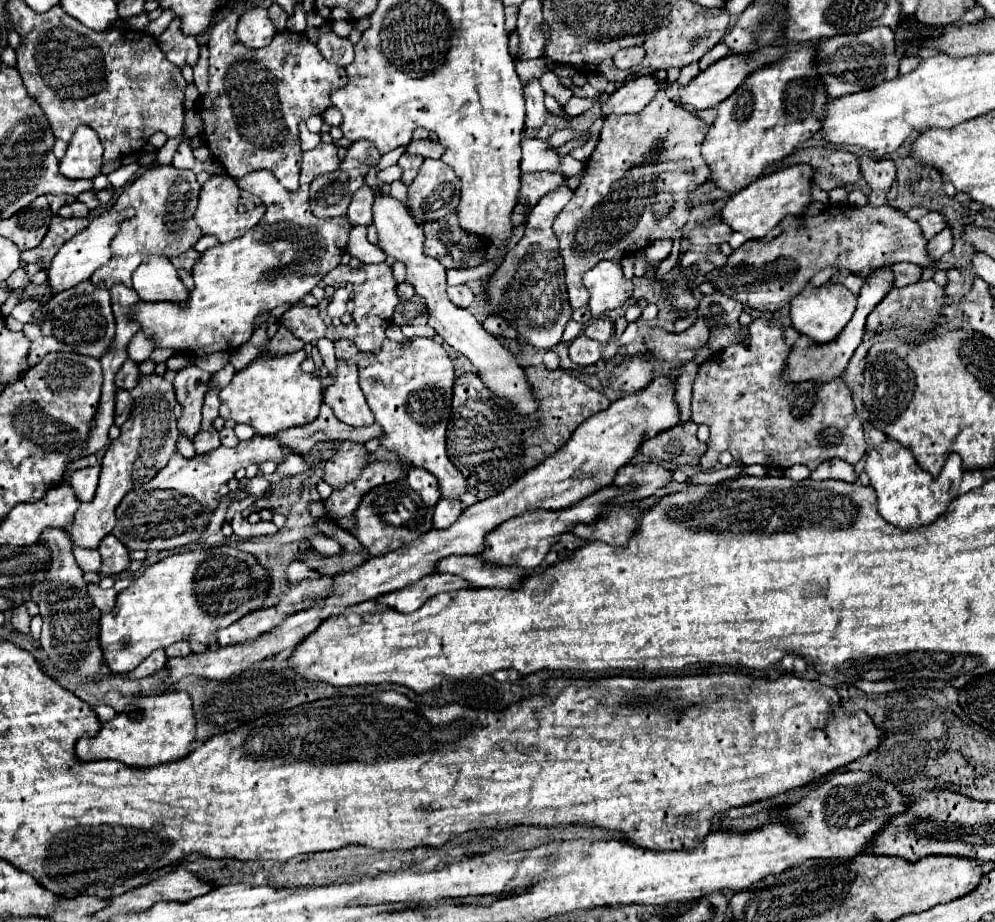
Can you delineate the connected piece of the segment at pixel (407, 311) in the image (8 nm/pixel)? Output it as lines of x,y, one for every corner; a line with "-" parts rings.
412,296
410,300
400,302
396,306
392,322
398,324
398,326
404,326
404,324
426,324
426,318
428,318
428,312
426,312
424,300
420,296

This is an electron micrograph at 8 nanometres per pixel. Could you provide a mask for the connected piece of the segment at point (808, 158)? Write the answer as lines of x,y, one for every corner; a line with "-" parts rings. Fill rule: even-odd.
798,148
784,160
766,166
764,172
770,174
780,168
788,168
792,164
808,164
814,168
814,182
822,190
846,188
860,180
858,156
852,152
840,152
834,148

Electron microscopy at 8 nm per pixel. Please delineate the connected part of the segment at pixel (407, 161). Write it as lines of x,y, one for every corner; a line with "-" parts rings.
404,154
404,156
398,160
398,166
404,170
404,172
402,172
402,182
404,182
406,186
408,186
408,184
412,182
412,178
418,174
422,162
424,162
422,156
408,156
408,154

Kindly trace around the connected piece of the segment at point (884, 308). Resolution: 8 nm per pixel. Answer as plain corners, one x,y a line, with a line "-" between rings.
920,280
902,288
892,288
880,302
880,306
876,306
876,310
868,316
866,320
866,328
874,330
874,332
882,332
892,328
894,324
898,326
916,326
920,332
932,332
936,322
934,318
940,316
940,306
944,304
944,296
942,296
944,286
938,286
934,280

